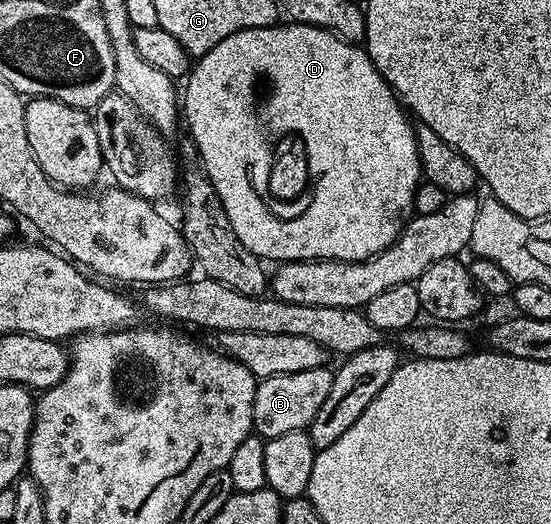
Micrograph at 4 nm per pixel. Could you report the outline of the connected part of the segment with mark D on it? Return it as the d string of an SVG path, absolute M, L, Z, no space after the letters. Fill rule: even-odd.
M278 22L269 28L252 28L251 30L239 30L223 42L219 42L207 54L203 54L192 65L187 79L183 84L183 120L189 123L188 135L198 148L201 156L202 166L211 182L214 184L215 192L221 199L221 206L227 212L235 237L251 254L261 257L262 261L288 262L290 260L370 260L387 250L397 240L398 234L407 223L407 217L413 212L413 199L417 193L417 185L422 183L421 163L419 162L419 150L417 149L417 134L415 124L407 115L402 101L399 99L393 87L379 74L379 70L373 65L373 59L365 51L364 47L350 44L347 40L329 32L319 26L310 24L299 24L296 22ZM261 80L265 83L265 97L261 100ZM281 132L293 132L299 140L307 142L311 159L319 170L315 182L308 185L309 200L306 204L288 204L287 201L272 200L274 185L265 181L267 174L267 157L269 151L267 146L271 143L271 137Z

